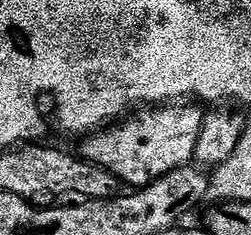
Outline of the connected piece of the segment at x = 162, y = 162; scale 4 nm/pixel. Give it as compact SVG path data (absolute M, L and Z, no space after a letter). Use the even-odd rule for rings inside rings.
M152 105L147 109L136 109L131 112L127 117L119 120L115 125L109 125L95 133L89 134L87 138L83 140L84 143L80 147L79 154L83 158L87 159L89 163L106 169L111 175L115 175L117 180L121 184L129 183L129 188L139 189L142 187L148 187L154 181L158 181L160 177L171 171L178 171L187 168L194 160L194 145L198 145L198 133L202 130L202 121L204 120L204 111L196 105Z

